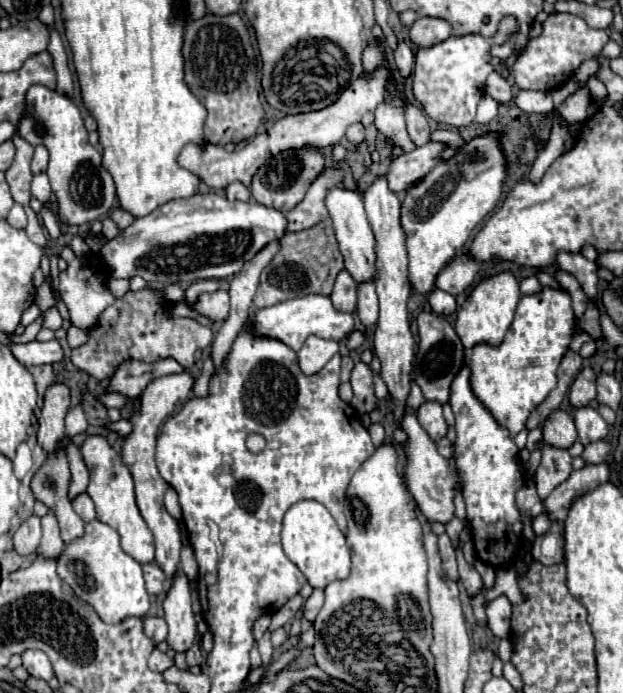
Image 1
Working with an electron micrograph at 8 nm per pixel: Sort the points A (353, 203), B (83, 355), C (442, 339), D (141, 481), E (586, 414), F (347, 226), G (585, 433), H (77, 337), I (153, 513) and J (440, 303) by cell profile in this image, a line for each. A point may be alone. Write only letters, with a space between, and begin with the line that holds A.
A F
B
C
D I
E G
H
J

